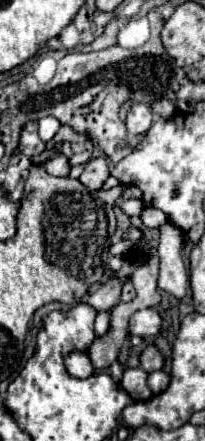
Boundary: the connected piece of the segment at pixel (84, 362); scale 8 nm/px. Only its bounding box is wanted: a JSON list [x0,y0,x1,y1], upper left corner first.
[63,350,91,378]

